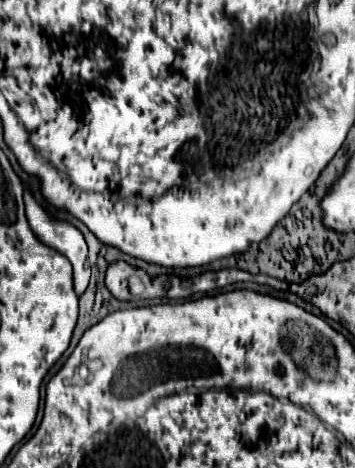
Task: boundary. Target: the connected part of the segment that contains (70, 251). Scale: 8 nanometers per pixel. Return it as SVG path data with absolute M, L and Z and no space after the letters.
M24 192L24 202L26 202L28 224L36 234L36 238L70 260L74 270L74 290L80 296L90 280L88 246L84 242L82 232L68 222L52 220L30 192Z

